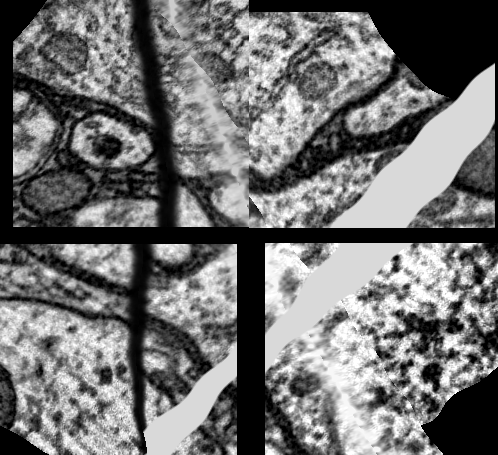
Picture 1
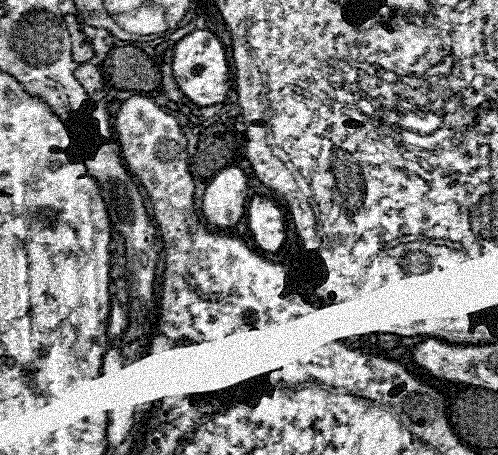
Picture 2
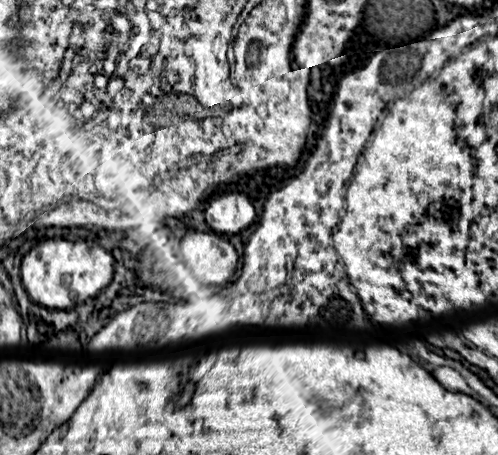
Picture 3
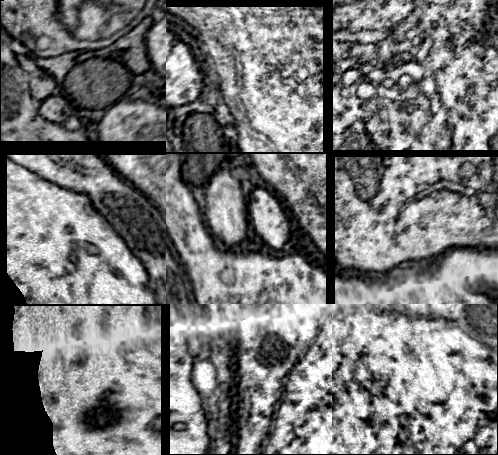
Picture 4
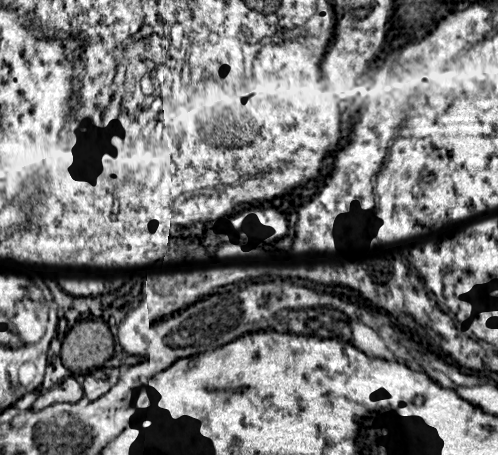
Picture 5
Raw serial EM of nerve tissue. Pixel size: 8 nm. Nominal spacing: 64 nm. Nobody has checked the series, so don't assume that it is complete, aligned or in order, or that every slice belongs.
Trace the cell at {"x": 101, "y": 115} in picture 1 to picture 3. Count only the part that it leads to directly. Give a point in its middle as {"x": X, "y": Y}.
{"x": 63, "y": 272}

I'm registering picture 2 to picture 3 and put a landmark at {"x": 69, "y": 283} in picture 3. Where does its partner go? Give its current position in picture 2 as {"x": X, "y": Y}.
{"x": 189, "y": 75}

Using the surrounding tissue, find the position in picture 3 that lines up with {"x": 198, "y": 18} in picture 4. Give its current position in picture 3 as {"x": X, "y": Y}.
{"x": 7, "y": 234}

